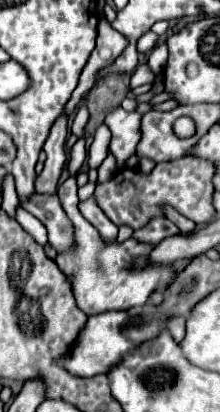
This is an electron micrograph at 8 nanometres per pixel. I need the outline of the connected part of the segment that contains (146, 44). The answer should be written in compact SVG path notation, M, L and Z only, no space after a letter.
M148 31L148 33L144 33L144 35L136 41L136 47L138 47L140 53L148 53L148 51L152 51L152 47L154 47L156 43L158 43L158 35L152 33L152 31Z

